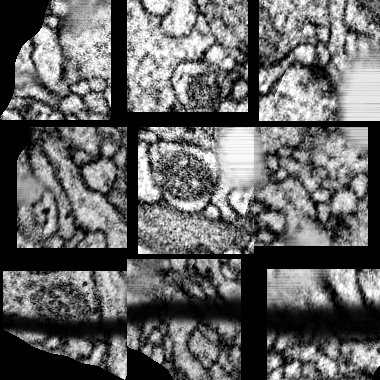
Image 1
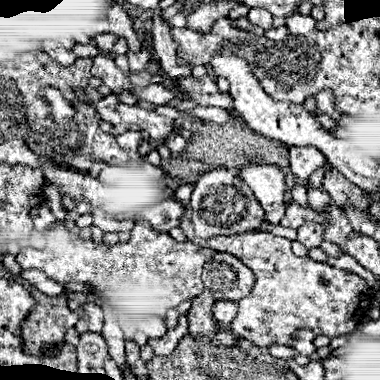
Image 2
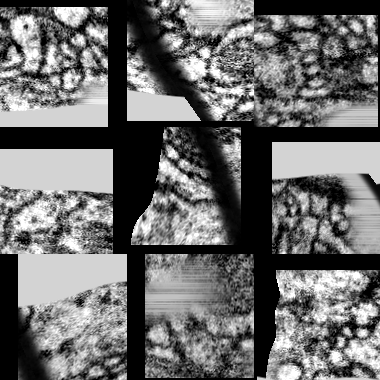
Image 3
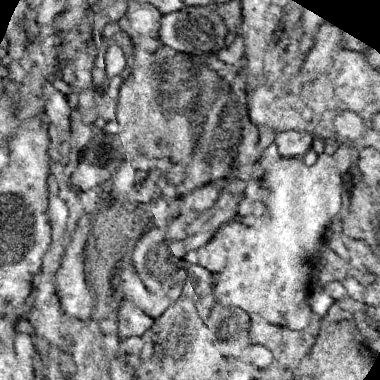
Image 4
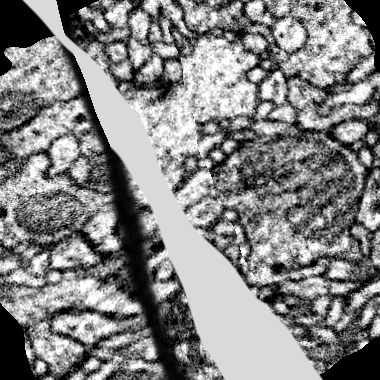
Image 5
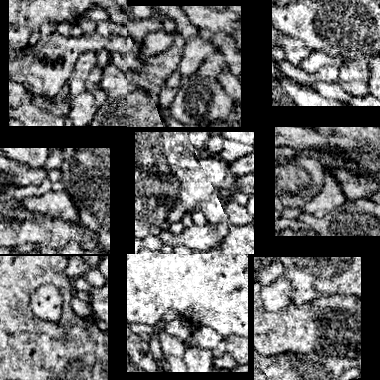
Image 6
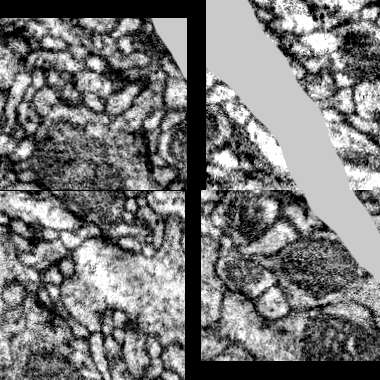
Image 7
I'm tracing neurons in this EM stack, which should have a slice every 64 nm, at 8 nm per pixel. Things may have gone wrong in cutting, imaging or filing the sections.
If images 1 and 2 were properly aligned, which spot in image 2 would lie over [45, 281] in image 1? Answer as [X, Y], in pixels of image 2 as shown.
[313, 80]

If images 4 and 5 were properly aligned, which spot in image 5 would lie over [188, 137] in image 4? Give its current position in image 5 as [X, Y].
[269, 192]

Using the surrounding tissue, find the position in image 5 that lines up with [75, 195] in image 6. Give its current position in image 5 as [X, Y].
[333, 153]

